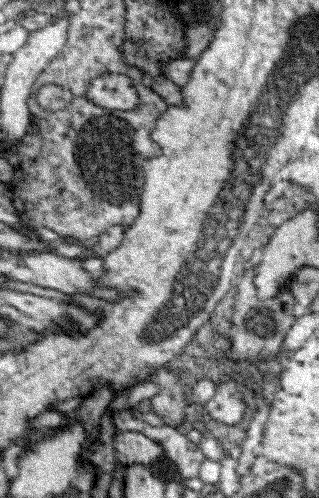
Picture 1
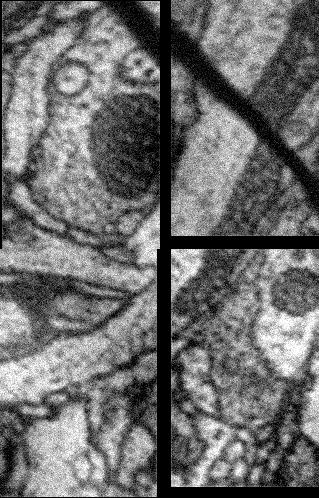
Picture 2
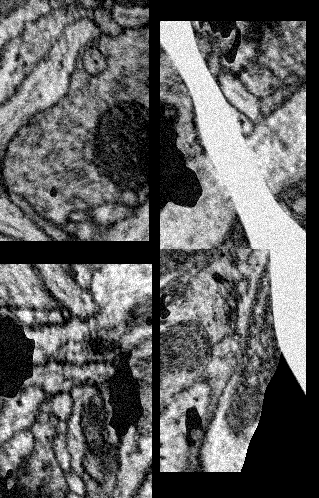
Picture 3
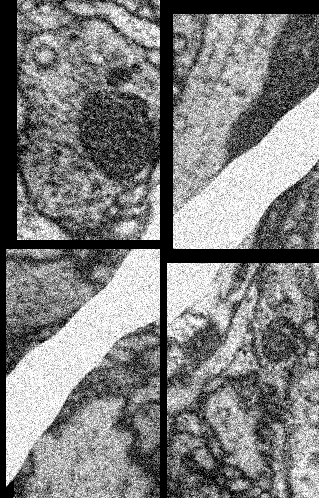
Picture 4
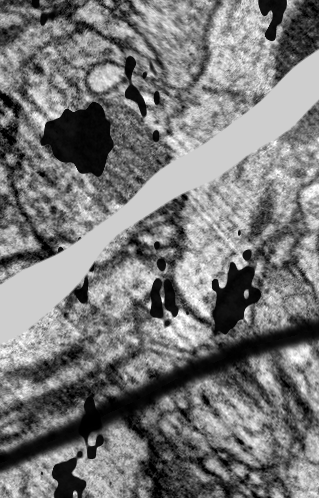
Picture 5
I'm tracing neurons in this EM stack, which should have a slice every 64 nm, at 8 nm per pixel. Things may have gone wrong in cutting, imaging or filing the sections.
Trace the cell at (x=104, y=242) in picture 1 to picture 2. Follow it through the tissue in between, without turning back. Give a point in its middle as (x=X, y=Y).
(x=127, y=225)

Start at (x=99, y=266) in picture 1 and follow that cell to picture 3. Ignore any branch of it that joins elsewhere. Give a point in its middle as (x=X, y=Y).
(x=82, y=278)

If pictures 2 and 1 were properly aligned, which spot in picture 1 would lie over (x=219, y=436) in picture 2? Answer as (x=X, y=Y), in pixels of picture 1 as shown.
(x=197, y=457)

